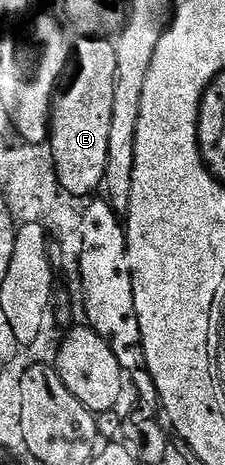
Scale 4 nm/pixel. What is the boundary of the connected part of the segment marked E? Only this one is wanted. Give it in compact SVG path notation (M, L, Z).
M103 37L80 40L73 57L75 78L68 89L66 86L62 90L61 96L53 106L49 146L55 156L56 171L63 193L71 197L87 197L98 185L100 188L104 184L109 163L114 95L118 85L115 41L106 41Z

